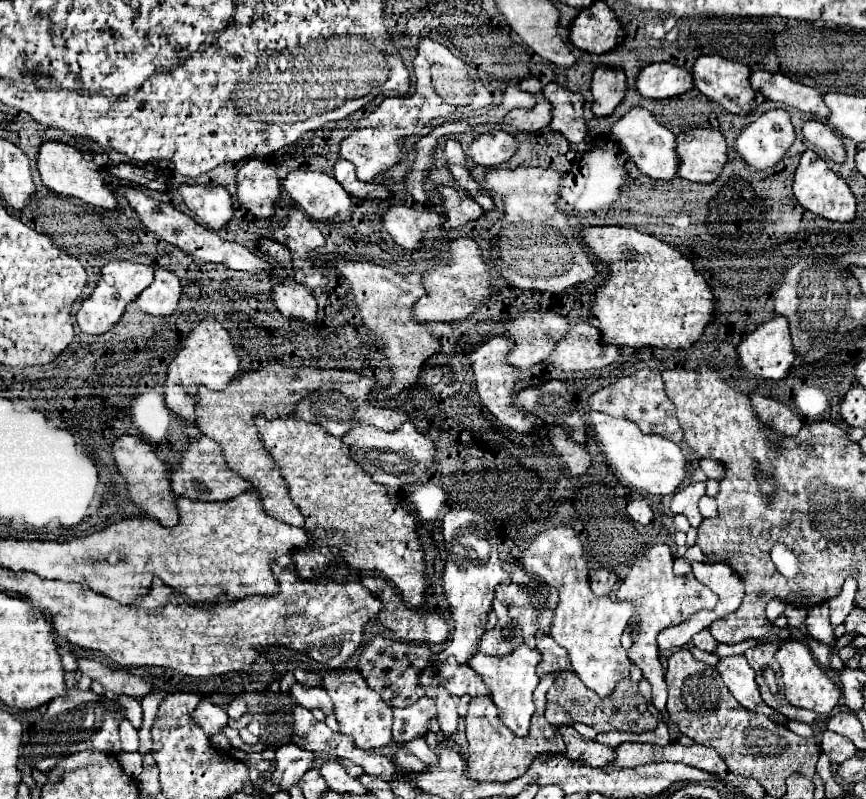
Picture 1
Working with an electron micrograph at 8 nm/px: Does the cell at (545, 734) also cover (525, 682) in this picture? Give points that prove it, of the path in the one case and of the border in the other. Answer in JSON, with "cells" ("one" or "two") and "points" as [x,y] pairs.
{"cells":"two","points":[[516,734],[517,736],[526,736],[528,734],[531,718],[535,716],[533,692],[538,686],[539,678]]}

